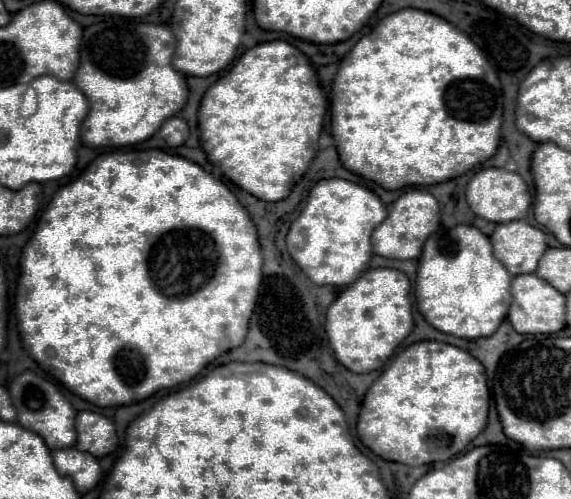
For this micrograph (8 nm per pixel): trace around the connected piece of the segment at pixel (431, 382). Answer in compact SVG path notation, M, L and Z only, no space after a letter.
M433 340L415 342L399 352L393 358L391 366L367 390L357 420L357 434L373 454L405 466L451 460L453 456L463 452L465 446L487 424L492 392L488 389L486 377L483 364L457 346Z

